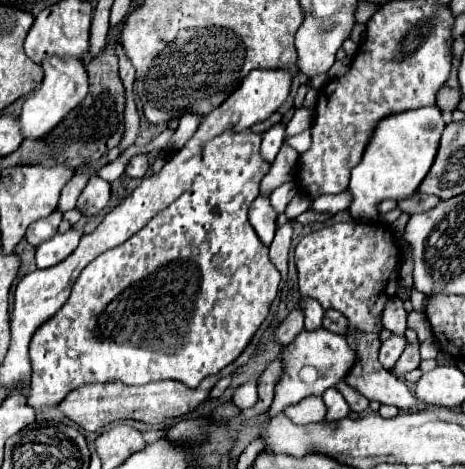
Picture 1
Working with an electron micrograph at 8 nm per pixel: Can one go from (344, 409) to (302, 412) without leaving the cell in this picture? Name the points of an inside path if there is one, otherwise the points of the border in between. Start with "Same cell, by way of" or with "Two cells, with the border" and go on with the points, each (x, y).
Two cells, with the border (322, 396), (324, 399), (324, 404), (327, 408), (327, 414), (324, 418), (323, 423)

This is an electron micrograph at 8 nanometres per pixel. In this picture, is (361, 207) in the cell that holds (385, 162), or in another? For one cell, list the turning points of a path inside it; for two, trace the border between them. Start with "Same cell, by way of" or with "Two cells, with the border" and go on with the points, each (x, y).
Same cell, by way of (367, 201)

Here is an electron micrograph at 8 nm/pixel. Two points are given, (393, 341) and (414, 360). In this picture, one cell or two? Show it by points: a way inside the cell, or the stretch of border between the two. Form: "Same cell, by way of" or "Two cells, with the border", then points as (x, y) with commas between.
Two cells, with the border (392, 373), (392, 371), (394, 370), (394, 366), (396, 362), (398, 362), (398, 359), (400, 358), (402, 353), (404, 352), (407, 343)

